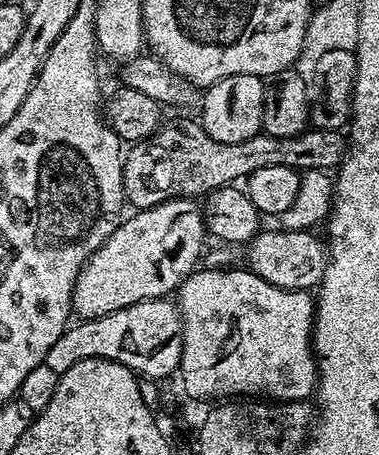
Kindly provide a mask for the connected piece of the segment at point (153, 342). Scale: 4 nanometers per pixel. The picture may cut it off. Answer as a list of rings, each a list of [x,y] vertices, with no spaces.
[[[170,298],[146,299],[125,309],[117,309],[117,313],[105,313],[105,317],[84,319],[76,324],[76,327],[75,324],[68,326],[61,337],[57,337],[53,349],[45,353],[45,361],[41,361],[41,365],[37,365],[37,369],[25,377],[24,388],[55,387],[65,369],[73,369],[73,365],[82,359],[108,359],[158,381],[178,372],[183,356],[183,318]]]

